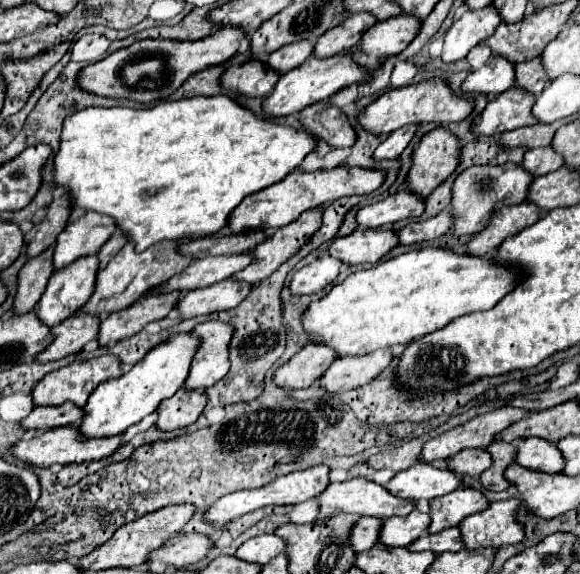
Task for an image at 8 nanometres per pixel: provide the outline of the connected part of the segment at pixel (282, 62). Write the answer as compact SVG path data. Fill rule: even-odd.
M296 41L290 45L284 45L282 49L276 49L270 59L268 65L280 73L286 73L294 67L298 67L300 63L306 61L306 57L310 57L314 51L314 43L312 41Z

